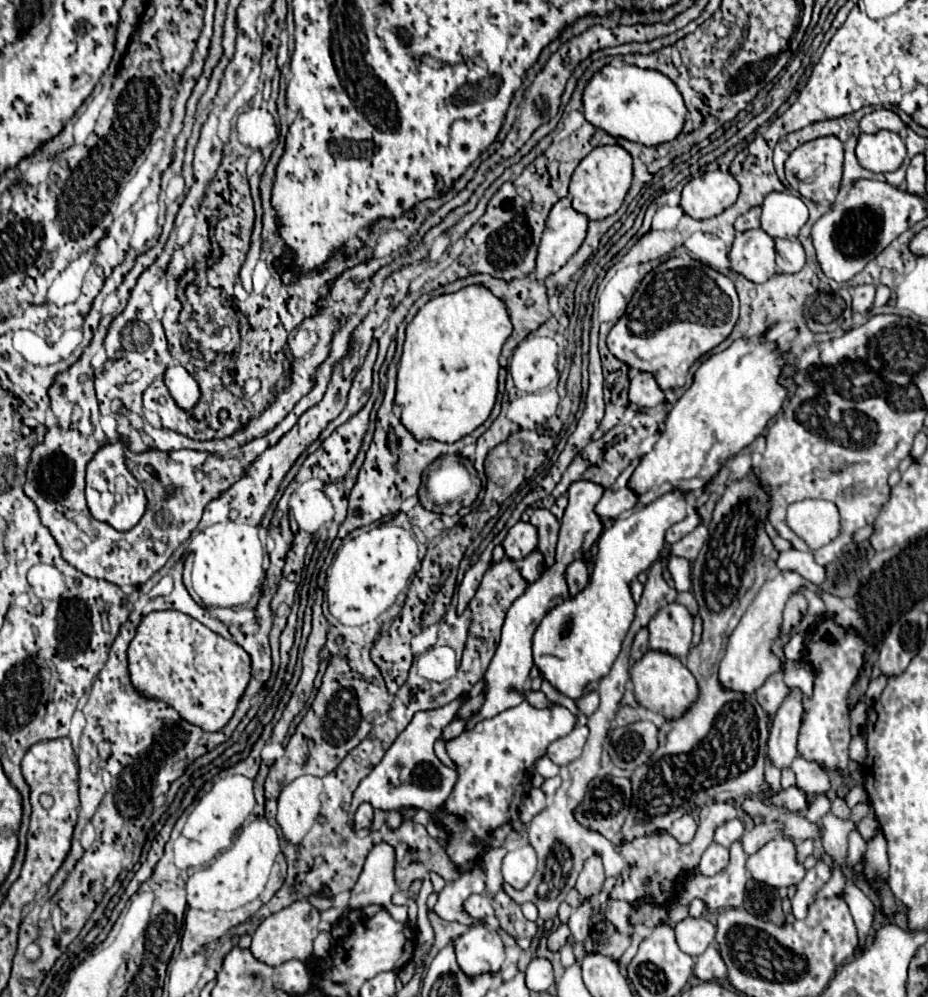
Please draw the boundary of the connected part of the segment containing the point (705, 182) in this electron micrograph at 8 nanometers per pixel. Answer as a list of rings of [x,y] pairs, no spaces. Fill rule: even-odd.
[[[712,171],[692,179],[682,189],[682,209],[692,219],[710,219],[734,205],[738,199],[738,181],[730,173]]]

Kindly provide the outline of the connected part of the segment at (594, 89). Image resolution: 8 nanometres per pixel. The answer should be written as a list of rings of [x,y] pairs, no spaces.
[[[606,65],[600,73],[596,73],[590,79],[590,83],[584,89],[582,99],[584,99],[584,117],[594,127],[604,129],[612,137],[624,137],[628,141],[636,141],[646,147],[656,147],[660,143],[676,139],[684,127],[686,113],[688,113],[678,87],[666,75],[662,75],[658,71],[650,71],[650,69],[640,69],[634,65],[622,65],[620,69]]]

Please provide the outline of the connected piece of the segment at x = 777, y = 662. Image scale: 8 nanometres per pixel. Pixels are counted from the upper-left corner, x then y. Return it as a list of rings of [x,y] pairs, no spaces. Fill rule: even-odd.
[[[778,571],[778,575],[774,579],[768,579],[762,585],[762,589],[758,591],[754,601],[750,603],[750,607],[742,615],[740,623],[732,631],[728,647],[726,647],[726,655],[720,661],[720,675],[718,677],[726,689],[734,689],[740,693],[754,693],[758,689],[758,685],[762,685],[762,681],[766,681],[768,675],[784,669],[784,661],[772,653],[772,643],[780,635],[782,611],[784,611],[786,601],[800,587],[816,589],[814,583],[810,583],[808,579],[804,579],[796,571]]]

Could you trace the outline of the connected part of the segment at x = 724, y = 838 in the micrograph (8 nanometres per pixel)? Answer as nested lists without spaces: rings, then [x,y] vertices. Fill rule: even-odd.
[[[732,819],[722,823],[716,831],[714,831],[714,841],[722,847],[728,847],[730,841],[734,841],[734,837],[742,837],[744,833],[744,825],[740,819]]]

